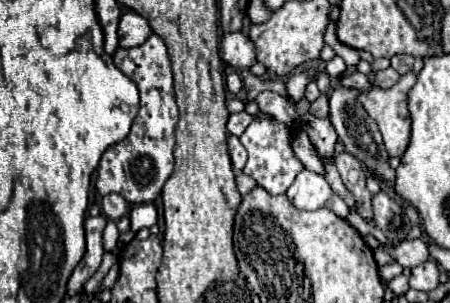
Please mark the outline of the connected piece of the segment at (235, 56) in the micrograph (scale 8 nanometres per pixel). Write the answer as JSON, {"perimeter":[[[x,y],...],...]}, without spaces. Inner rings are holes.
{"perimeter":[[[230,32],[222,38],[222,58],[228,66],[236,70],[250,70],[256,64],[254,42],[242,32]]]}

